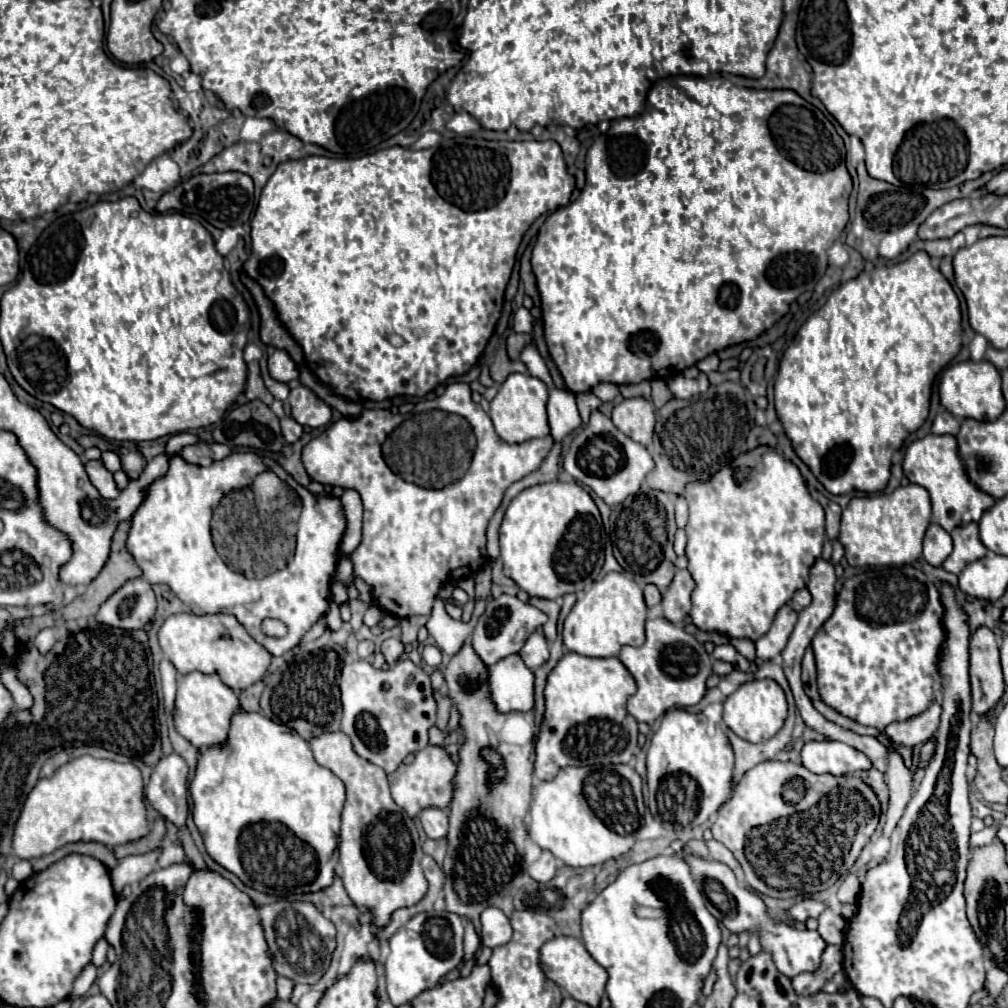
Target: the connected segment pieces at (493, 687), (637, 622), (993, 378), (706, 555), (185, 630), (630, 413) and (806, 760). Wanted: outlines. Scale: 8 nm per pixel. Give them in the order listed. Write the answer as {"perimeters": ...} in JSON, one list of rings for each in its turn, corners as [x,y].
{"perimeters":[[[[511,654],[487,666],[489,700],[501,714],[529,712],[535,706],[535,676],[519,654]]],[[[609,572],[593,586],[592,583],[589,584],[587,578],[585,590],[576,593],[577,602],[569,612],[569,616],[565,618],[563,628],[565,648],[579,656],[611,658],[617,656],[623,646],[641,646],[645,642],[645,616],[647,616],[647,606],[641,588],[631,578],[619,572]]],[[[959,362],[949,366],[939,382],[939,398],[941,404],[957,418],[973,418],[973,420],[995,420],[1005,410],[1007,402],[1001,394],[1001,376],[997,368],[987,362]]],[[[759,446],[743,456],[747,466],[747,478],[743,480],[743,468],[723,468],[709,482],[693,482],[685,490],[689,504],[687,532],[687,560],[689,572],[695,580],[691,594],[691,618],[699,630],[721,632],[731,638],[759,640],[769,628],[777,610],[787,604],[793,592],[801,590],[809,582],[809,570],[813,562],[821,558],[821,546],[825,538],[825,512],[815,502],[805,486],[805,480],[795,464],[783,458],[773,448]]],[[[173,614],[159,628],[159,646],[179,674],[185,676],[195,670],[203,674],[217,674],[221,682],[235,692],[259,682],[271,664],[271,654],[267,654],[267,650],[251,638],[235,616],[227,614]]],[[[629,398],[623,400],[613,408],[611,416],[613,424],[633,438],[635,442],[649,446],[653,440],[653,428],[655,428],[655,408],[645,398]]],[[[833,740],[807,742],[801,750],[801,764],[813,774],[853,774],[857,770],[871,768],[865,754],[859,754],[853,746]]]]}

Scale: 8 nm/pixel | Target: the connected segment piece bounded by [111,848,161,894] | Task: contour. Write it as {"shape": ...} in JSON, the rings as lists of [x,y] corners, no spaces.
{"shape":[[[155,848],[155,850],[149,850],[147,854],[141,854],[141,858],[135,858],[135,856],[123,858],[119,862],[119,866],[115,866],[111,870],[111,880],[113,880],[115,892],[119,894],[123,890],[123,886],[141,882],[147,874],[157,870],[159,854],[161,854],[161,848]]]}

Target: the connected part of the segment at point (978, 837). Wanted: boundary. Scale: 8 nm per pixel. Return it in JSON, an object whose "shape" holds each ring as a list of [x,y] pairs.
{"shape":[[[995,822],[993,826],[987,826],[985,830],[981,830],[981,832],[973,832],[971,834],[971,848],[973,846],[985,846],[985,844],[989,844],[995,836],[997,836],[997,832],[999,832],[999,822]]]}

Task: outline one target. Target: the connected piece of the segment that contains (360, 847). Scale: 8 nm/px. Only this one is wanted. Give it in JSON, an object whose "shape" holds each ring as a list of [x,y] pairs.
{"shape":[[[321,734],[319,738],[313,738],[309,746],[315,754],[315,760],[341,778],[347,788],[339,834],[343,886],[353,904],[361,910],[367,910],[377,928],[385,928],[395,910],[419,904],[429,888],[421,868],[423,848],[417,824],[401,806],[393,802],[385,770],[359,758],[347,734]]]}

